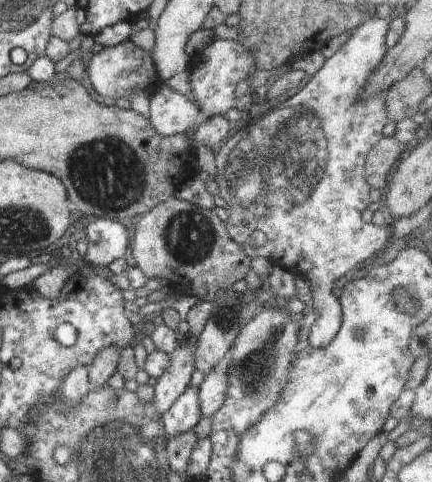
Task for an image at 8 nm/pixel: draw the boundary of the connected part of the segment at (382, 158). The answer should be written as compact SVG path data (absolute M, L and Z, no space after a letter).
M396 135L383 136L377 145L371 147L365 160L365 177L370 189L383 191L387 188L387 173L408 149L409 146L401 143Z

